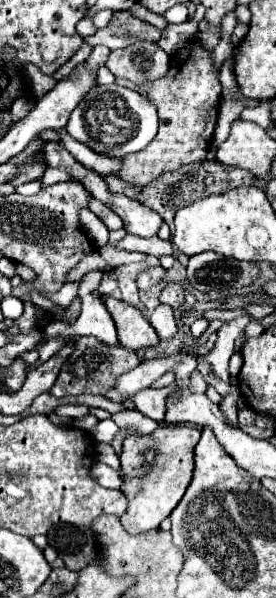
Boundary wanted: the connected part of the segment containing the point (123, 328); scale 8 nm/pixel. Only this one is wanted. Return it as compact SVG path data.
M106 297L102 301L116 323L118 341L124 349L138 351L158 343L158 335L154 335L154 327L144 319L140 309L116 297Z

